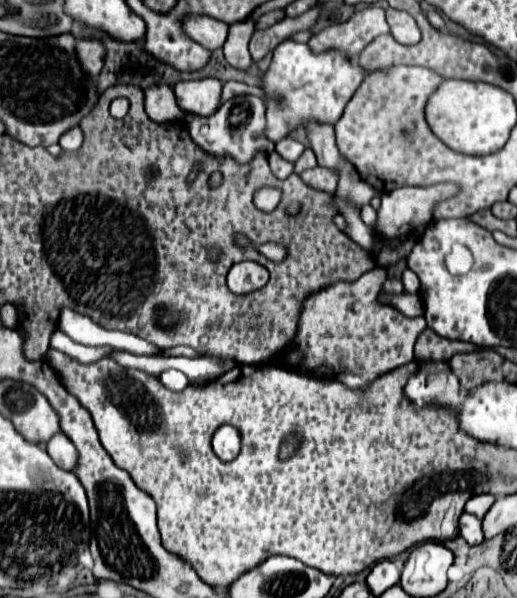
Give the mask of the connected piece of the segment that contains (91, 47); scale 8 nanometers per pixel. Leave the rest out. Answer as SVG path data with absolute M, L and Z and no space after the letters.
M77 40L75 44L77 58L83 66L83 70L89 74L89 78L97 78L97 74L103 68L103 58L105 58L105 48L97 40Z

